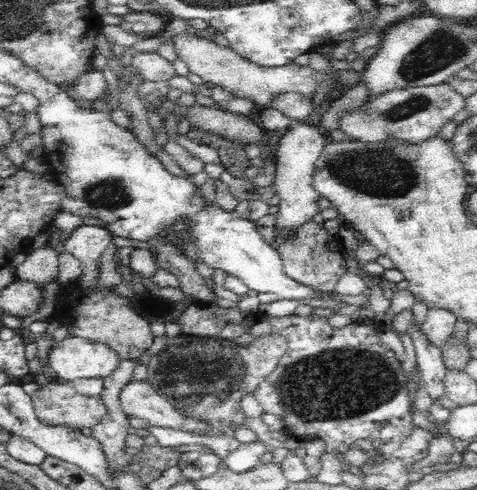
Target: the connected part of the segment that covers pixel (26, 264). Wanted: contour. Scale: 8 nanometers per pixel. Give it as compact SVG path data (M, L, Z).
M50 246L31 251L26 260L16 269L16 277L22 280L32 281L38 285L48 284L58 278L59 254Z

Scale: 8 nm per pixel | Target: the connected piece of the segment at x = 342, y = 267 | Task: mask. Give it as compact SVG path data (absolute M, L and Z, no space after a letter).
M308 221L282 237L281 244L275 247L283 261L283 271L286 275L319 292L333 292L340 277L347 272L345 246L339 236L330 235L322 224Z

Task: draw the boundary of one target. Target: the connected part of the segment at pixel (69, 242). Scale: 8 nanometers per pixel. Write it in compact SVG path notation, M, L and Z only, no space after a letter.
M80 225L64 242L65 251L76 257L82 265L82 274L76 285L88 288L94 286L100 268L100 257L110 246L112 233L95 225Z

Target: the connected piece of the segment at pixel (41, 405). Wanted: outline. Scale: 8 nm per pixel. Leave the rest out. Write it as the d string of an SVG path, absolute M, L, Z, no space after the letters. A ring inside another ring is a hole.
M60 380L45 381L31 400L36 416L52 426L92 428L108 414L101 396L84 396Z

